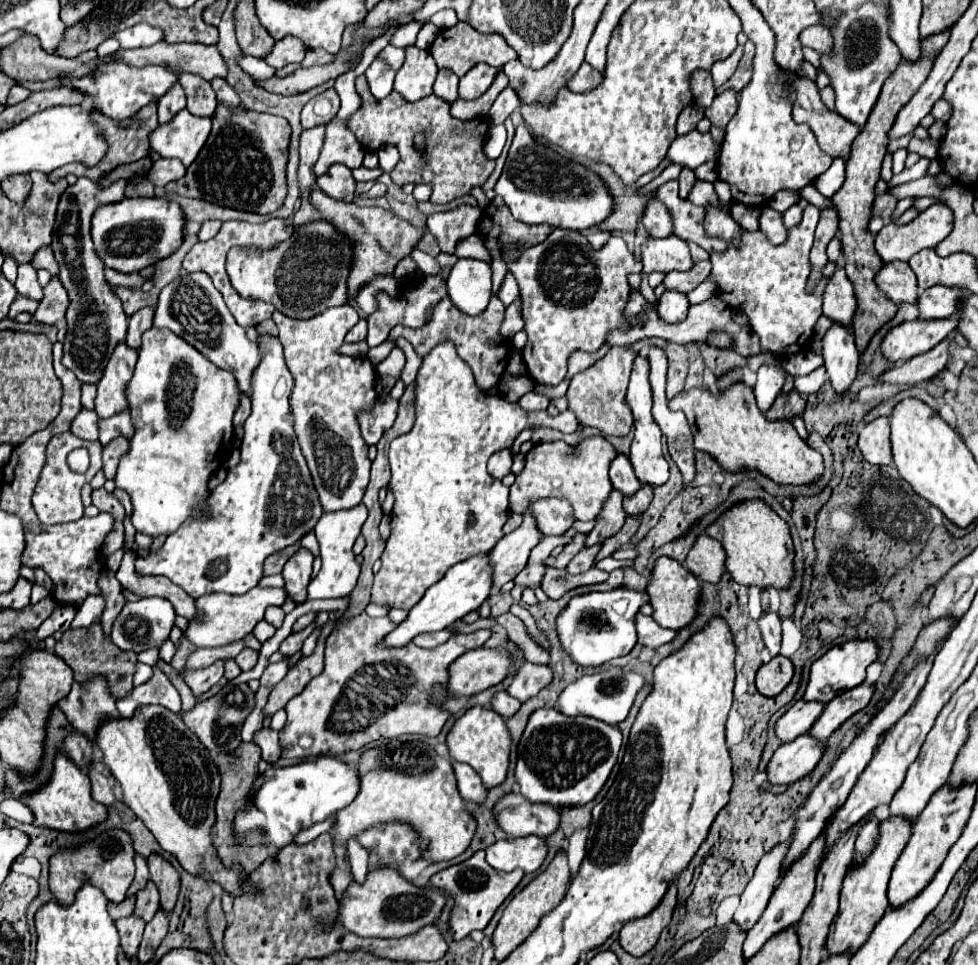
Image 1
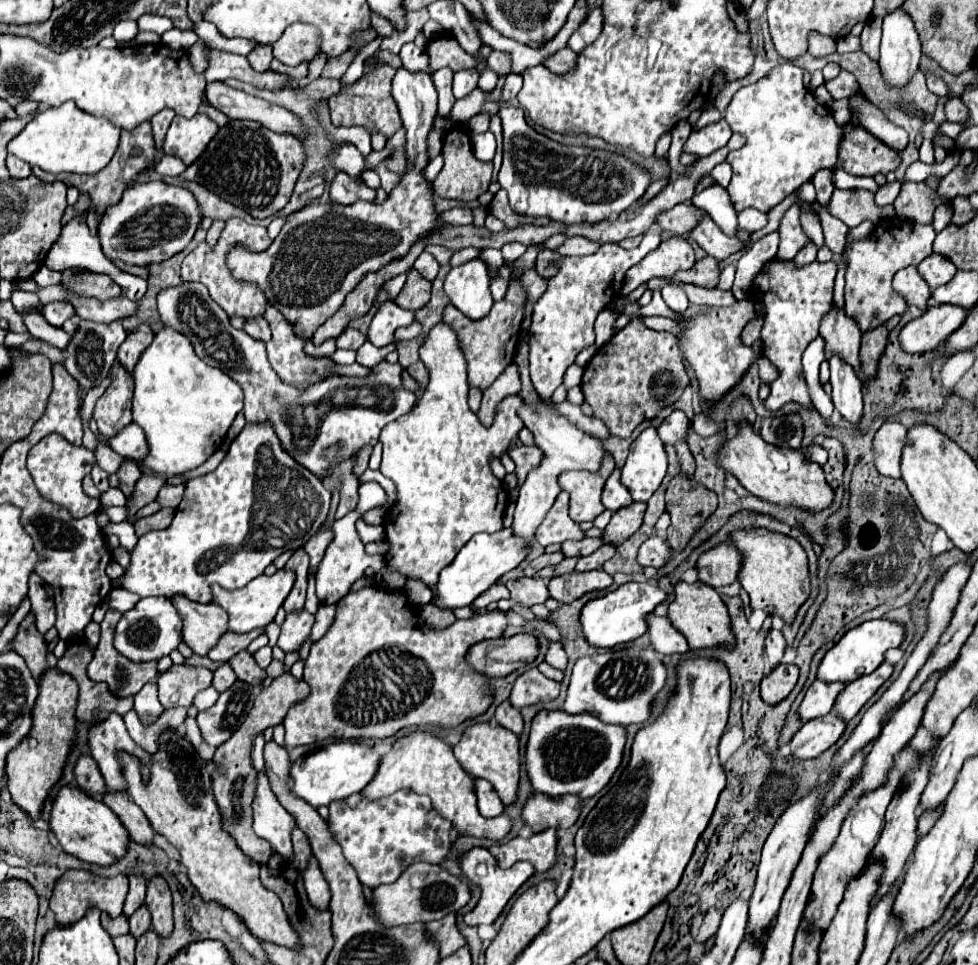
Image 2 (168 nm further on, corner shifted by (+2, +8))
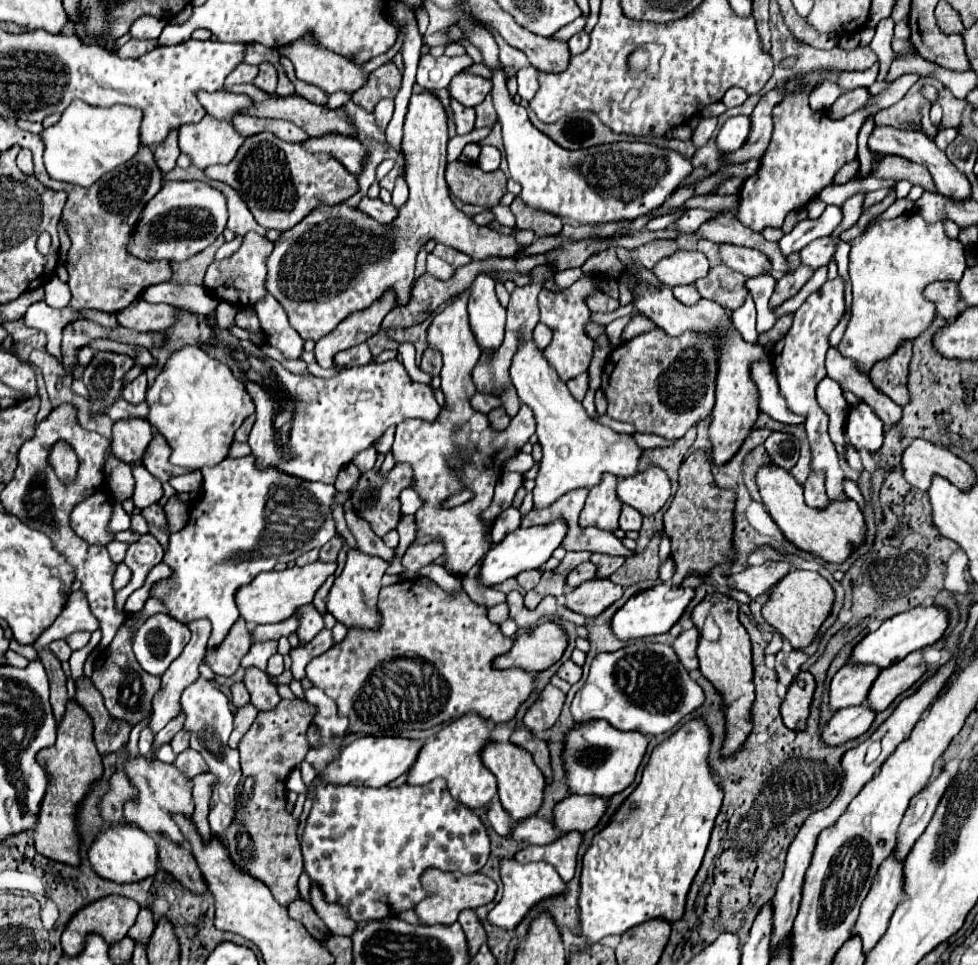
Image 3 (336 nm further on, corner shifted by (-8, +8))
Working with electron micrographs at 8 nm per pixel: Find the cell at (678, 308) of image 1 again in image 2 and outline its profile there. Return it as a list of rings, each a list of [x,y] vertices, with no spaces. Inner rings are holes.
[[[666,285],[666,287],[662,289],[662,297],[664,297],[666,305],[668,305],[670,309],[678,311],[678,313],[686,311],[686,309],[688,309],[688,305],[690,305],[690,303],[688,303],[686,293],[684,293],[678,285]]]

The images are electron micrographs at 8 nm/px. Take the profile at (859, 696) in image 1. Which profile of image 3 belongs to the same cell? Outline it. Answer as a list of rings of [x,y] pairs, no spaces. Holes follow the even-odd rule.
[[[922,651],[910,653],[902,661],[890,665],[886,669],[882,669],[882,673],[878,675],[878,679],[874,681],[874,685],[870,689],[870,695],[868,695],[866,703],[874,711],[888,709],[888,705],[898,695],[902,695],[904,691],[908,691],[926,671],[928,671],[928,665],[922,659]]]

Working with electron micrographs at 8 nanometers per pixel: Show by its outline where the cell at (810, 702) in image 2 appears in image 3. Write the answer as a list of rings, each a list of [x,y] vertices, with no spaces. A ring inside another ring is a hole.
[[[858,663],[844,665],[830,683],[832,711],[838,711],[842,707],[862,705],[880,671],[882,669],[878,665],[858,665]]]

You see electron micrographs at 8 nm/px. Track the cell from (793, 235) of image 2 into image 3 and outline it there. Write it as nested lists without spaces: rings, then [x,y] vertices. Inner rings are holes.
[[[820,237],[818,241],[806,245],[806,249],[800,251],[800,257],[802,257],[802,265],[816,271],[828,265],[834,259],[834,253],[836,253],[836,241],[832,237]]]

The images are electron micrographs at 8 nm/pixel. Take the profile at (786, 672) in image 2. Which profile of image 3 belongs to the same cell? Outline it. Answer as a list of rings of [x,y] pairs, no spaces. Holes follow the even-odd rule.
[[[800,671],[780,707],[782,719],[788,729],[806,729],[814,689],[816,689],[814,677],[808,671]]]

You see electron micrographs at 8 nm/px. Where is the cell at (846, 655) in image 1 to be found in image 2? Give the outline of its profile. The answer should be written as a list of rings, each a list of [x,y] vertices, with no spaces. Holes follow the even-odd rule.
[[[884,619],[866,621],[866,623],[850,629],[832,649],[826,651],[826,655],[818,667],[816,679],[824,681],[824,683],[834,683],[834,681],[850,683],[862,675],[868,675],[882,663],[886,649],[898,647],[902,643],[902,637],[904,637],[904,629],[892,621],[884,621]]]

